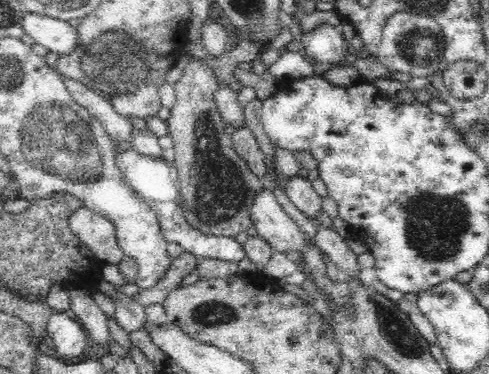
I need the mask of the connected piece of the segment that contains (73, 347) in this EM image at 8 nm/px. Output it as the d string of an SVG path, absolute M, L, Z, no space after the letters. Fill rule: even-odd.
M64 312L54 313L47 323L47 335L55 344L55 352L64 357L81 356L88 349L89 338L80 323Z

